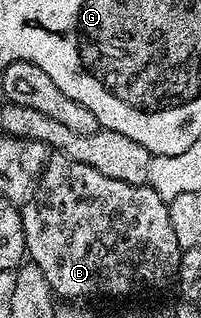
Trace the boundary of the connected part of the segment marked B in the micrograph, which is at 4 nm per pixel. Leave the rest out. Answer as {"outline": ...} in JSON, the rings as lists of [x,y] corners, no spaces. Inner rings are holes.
{"outline":[[[51,154],[46,160],[46,167],[42,170],[42,176],[38,178],[34,194],[21,204],[22,224],[24,225],[24,237],[26,238],[26,255],[48,277],[48,285],[51,292],[62,301],[90,301],[97,295],[126,295],[134,287],[137,279],[142,279],[146,287],[158,287],[175,278],[178,274],[180,257],[184,248],[176,241],[176,232],[172,229],[172,219],[167,200],[160,197],[148,185],[128,185],[124,181],[116,181],[112,177],[104,177],[104,173],[96,173],[92,165],[84,165],[80,161],[72,161],[66,155]]]}

